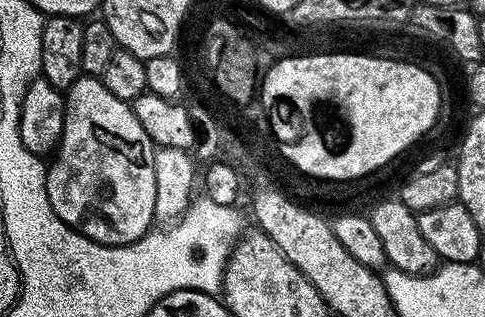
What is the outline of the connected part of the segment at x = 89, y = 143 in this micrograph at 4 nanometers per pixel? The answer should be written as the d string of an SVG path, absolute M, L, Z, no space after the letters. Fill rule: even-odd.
M81 77L72 84L66 91L64 103L64 130L60 140L60 148L56 150L47 166L46 175L46 195L50 199L50 207L58 215L58 219L65 221L72 229L76 229L82 235L86 235L92 241L97 241L103 245L133 245L138 239L142 239L150 232L154 225L154 155L156 149L152 144L150 135L142 131L142 123L138 123L138 115L134 115L129 102L118 99L118 95L113 95L106 91L103 80L99 77Z

